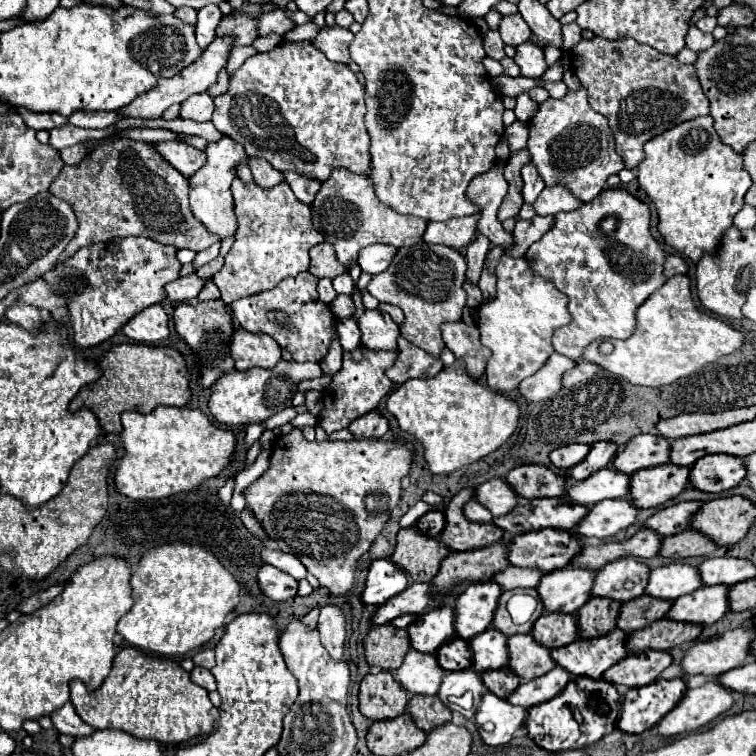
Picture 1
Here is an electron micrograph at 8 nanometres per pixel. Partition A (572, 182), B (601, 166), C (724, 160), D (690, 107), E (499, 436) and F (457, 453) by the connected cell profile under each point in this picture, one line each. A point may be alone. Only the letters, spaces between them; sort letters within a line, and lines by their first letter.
A B
C
D
E F

